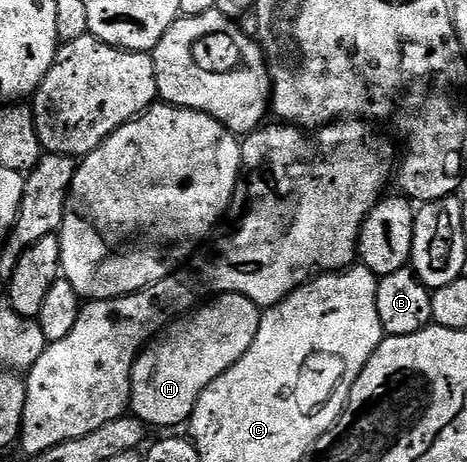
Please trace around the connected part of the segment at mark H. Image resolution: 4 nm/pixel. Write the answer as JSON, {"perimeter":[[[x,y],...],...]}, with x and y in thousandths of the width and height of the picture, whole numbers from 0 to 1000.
{"perimeter":[[[475,632],[368,695],[293,773],[276,855],[283,898],[321,929],[370,931],[377,918],[394,920],[426,870],[426,853],[537,758],[561,682],[537,645]]]}

